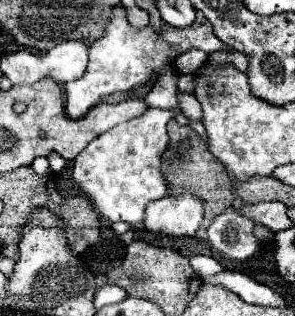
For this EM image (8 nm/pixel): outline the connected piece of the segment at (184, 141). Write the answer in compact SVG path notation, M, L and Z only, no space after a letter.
M171 119L167 125L171 125L169 145L161 157L163 161L161 171L165 175L167 189L171 195L181 195L181 193L197 195L201 201L205 201L205 217L209 217L207 221L211 221L233 203L229 175L223 163L205 147L203 139L189 125L179 125L175 119Z

